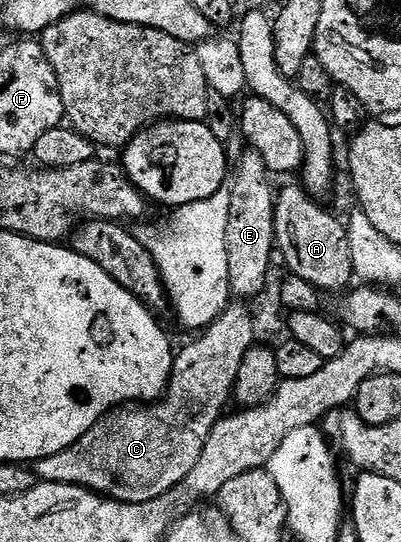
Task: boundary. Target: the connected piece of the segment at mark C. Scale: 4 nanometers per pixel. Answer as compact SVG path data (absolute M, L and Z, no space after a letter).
M239 302L232 303L210 324L192 344L174 353L171 361L171 382L162 397L154 402L132 402L106 412L85 435L77 438L73 446L49 458L34 461L33 467L40 481L48 484L76 484L119 501L121 504L144 504L161 498L167 492L180 487L186 481L189 470L197 466L201 450L205 450L205 438L224 415L227 400L232 399L237 382L237 370L241 370L241 358L256 343L253 336L252 313Z

